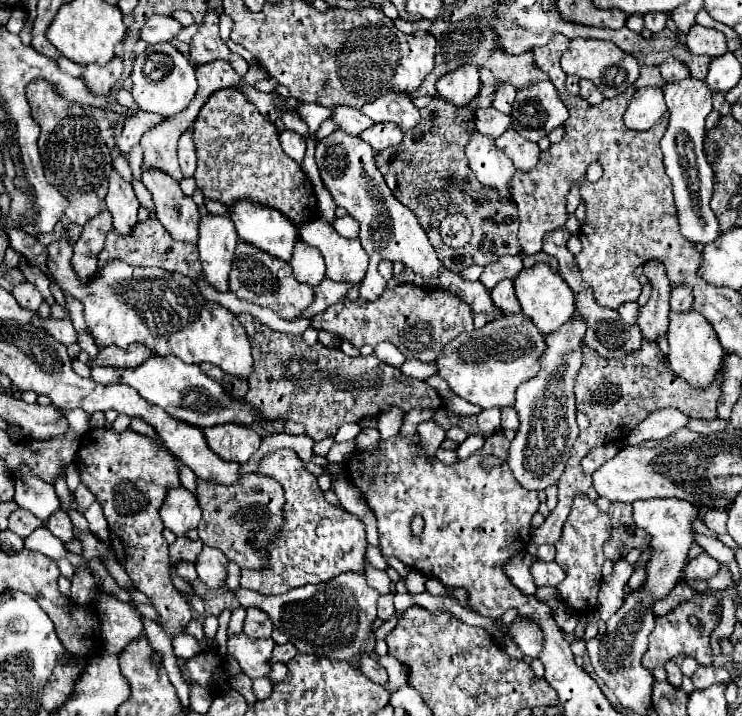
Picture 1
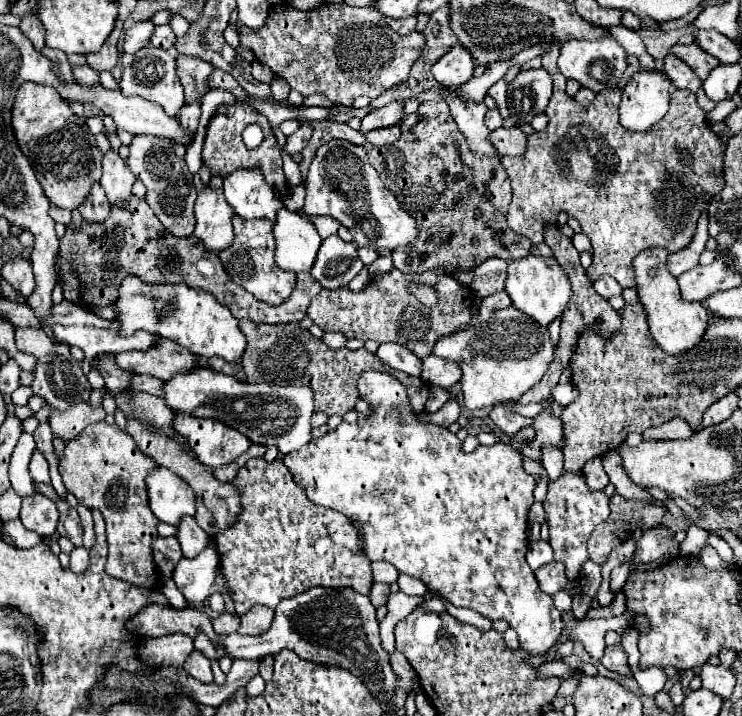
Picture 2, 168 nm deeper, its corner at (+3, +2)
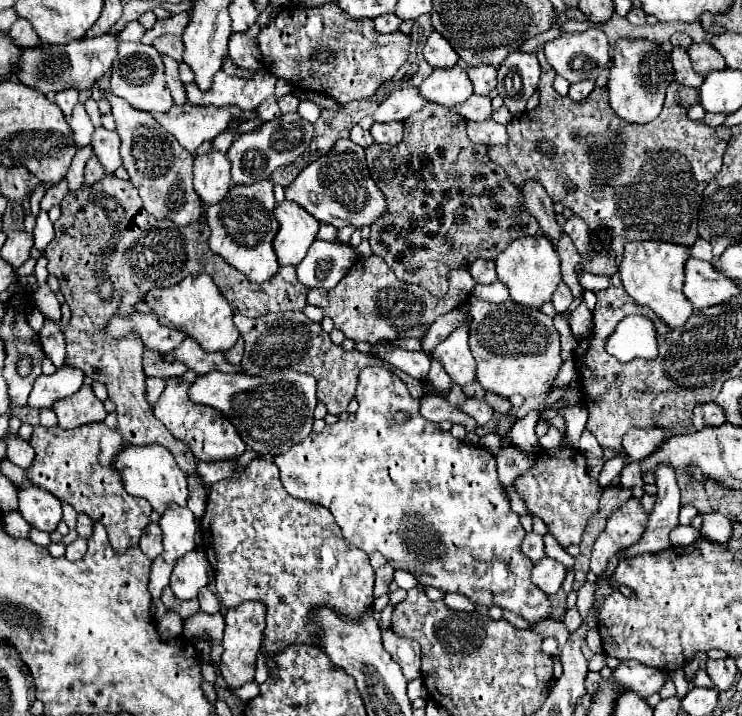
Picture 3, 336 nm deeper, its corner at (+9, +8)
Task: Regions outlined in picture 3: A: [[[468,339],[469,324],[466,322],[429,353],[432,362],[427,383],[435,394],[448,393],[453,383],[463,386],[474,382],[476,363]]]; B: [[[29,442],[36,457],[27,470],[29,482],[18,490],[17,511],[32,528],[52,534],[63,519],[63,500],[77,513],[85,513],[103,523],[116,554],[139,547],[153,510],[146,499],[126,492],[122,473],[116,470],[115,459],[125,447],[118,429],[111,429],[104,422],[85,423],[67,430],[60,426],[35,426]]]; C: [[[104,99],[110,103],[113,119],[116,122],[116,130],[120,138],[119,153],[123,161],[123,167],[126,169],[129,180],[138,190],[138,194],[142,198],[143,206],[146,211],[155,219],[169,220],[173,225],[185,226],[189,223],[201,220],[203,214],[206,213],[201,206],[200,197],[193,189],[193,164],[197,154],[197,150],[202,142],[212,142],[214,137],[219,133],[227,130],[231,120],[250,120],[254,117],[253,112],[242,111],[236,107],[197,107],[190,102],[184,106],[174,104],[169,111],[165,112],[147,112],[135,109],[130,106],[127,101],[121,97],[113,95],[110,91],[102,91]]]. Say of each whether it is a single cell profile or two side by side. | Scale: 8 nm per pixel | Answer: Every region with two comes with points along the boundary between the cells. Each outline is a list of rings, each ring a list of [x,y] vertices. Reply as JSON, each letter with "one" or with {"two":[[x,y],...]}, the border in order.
{"A":{"two":[[432,361],[436,361],[453,382]]},"B":{"two":[[28,483],[41,486],[60,500]]},"C":{"two":[[151,112],[150,114],[155,120],[194,159]]}}

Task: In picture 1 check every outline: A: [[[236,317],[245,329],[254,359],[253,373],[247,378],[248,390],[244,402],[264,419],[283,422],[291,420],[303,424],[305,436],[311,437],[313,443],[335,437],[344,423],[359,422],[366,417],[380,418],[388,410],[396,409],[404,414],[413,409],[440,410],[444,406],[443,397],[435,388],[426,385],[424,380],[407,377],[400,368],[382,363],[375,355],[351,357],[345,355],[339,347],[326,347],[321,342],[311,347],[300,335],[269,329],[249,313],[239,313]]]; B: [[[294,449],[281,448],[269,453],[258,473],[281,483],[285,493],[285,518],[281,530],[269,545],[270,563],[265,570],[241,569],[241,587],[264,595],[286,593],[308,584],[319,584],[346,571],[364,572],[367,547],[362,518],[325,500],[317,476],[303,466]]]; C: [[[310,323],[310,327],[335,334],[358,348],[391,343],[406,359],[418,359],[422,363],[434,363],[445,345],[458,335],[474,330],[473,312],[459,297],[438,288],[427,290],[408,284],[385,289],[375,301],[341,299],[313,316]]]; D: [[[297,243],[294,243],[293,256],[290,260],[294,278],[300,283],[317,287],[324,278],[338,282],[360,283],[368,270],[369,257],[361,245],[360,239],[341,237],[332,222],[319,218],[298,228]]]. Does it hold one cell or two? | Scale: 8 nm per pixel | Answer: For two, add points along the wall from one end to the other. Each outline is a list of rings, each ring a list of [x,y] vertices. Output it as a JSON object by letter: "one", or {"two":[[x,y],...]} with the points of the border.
{"A":"one","B":"one","C":"one","D":{"two":[[300,240],[312,245],[320,253],[326,277]]}}

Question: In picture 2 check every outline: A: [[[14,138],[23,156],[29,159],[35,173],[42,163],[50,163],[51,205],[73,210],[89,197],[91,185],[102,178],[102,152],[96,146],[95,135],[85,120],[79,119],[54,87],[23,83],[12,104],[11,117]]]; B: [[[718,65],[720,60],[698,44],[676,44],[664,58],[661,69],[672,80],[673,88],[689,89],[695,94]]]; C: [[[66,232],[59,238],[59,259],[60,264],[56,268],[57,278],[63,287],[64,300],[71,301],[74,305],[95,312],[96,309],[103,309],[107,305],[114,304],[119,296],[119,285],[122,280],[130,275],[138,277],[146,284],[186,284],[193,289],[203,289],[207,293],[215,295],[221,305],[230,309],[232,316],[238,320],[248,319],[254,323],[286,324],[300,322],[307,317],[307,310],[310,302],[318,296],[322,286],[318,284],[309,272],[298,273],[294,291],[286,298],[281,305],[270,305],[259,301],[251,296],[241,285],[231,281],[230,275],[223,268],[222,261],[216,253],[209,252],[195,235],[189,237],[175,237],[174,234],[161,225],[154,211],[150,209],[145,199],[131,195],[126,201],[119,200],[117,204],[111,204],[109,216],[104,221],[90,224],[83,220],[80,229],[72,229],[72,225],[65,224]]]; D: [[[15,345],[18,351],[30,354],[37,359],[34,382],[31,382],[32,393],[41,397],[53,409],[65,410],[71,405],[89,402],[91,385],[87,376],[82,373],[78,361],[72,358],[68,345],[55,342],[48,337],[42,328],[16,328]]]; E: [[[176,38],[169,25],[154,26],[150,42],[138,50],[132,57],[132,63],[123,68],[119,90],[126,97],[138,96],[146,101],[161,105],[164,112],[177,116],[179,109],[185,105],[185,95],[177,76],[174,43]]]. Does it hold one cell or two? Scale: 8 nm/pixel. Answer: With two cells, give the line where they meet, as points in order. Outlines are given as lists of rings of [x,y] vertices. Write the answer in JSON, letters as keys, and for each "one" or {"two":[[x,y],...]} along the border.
{"A":"one","B":{"two":[[671,54],[673,53],[677,56],[702,81]]},"C":"one","D":"one","E":{"two":[[149,44],[164,48],[174,54]]}}

